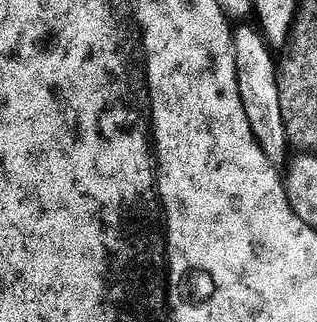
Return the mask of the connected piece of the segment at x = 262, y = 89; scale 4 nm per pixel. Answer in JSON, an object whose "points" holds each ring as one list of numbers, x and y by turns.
{"points":[[241,25,237,29,236,26,232,30,232,37,239,79,239,95,243,99,243,111,247,111,247,123,251,123,251,131,259,147,263,147,263,155,267,155,267,159,271,159,273,165,284,166,290,156,291,146,280,110,279,83,277,82,278,62,275,60,274,50,269,48,262,30,257,27,252,29,249,25]]}

